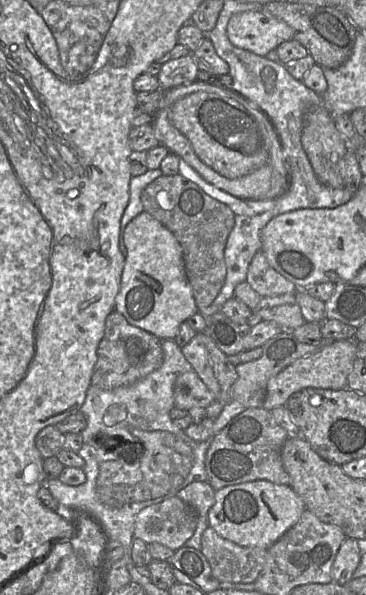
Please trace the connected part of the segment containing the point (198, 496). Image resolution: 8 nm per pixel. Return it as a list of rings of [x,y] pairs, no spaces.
[[[207,481],[193,482],[180,490],[176,497],[189,504],[198,514],[199,524],[196,527],[193,539],[189,542],[189,547],[200,550],[202,534],[209,527],[207,515],[215,503],[215,490]]]

